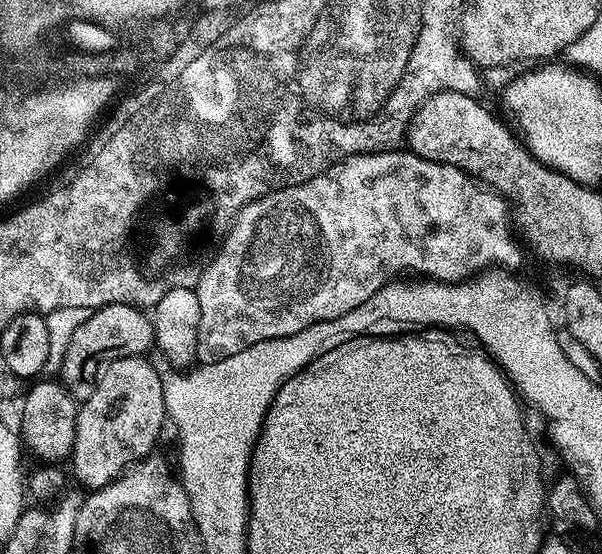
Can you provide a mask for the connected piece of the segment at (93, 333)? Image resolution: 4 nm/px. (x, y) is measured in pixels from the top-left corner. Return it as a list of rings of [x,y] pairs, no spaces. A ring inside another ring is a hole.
[[[110,304],[91,311],[85,318],[88,319],[78,323],[76,331],[69,336],[68,347],[64,350],[64,363],[61,361],[58,366],[59,381],[64,383],[77,403],[84,402],[92,395],[100,379],[100,371],[105,370],[111,362],[119,358],[147,355],[154,346],[151,317],[139,306]]]

